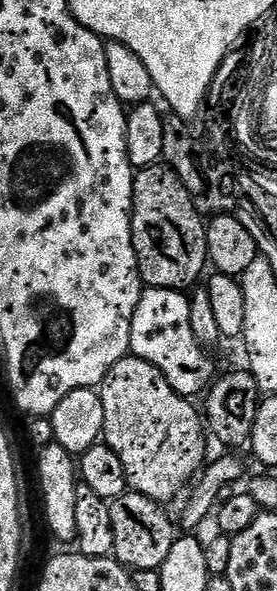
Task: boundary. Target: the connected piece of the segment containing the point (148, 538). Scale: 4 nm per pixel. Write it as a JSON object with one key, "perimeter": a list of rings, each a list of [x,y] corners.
{"perimeter":[[[129,489],[124,495],[109,503],[111,509],[111,530],[115,532],[113,555],[118,563],[133,571],[160,571],[175,538],[175,523],[169,520],[166,508],[148,499],[146,495]]]}

